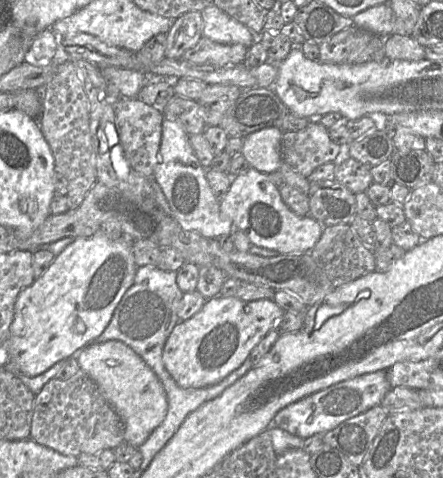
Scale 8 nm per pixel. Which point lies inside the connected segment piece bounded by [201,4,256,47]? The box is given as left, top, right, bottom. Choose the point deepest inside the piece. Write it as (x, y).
(218, 26)

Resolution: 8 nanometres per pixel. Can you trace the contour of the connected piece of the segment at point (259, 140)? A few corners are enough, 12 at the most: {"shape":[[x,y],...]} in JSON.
{"shape":[[268,127],[243,138],[250,166],[270,174],[282,164],[283,131]]}

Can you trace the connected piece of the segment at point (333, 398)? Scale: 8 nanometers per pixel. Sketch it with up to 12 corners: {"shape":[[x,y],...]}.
{"shape":[[385,370],[289,404],[269,428],[276,455],[379,405]]}

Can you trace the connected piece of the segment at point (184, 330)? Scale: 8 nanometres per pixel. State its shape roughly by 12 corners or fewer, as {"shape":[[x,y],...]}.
{"shape":[[210,298],[173,328],[164,366],[214,385],[284,312],[273,299]]}

